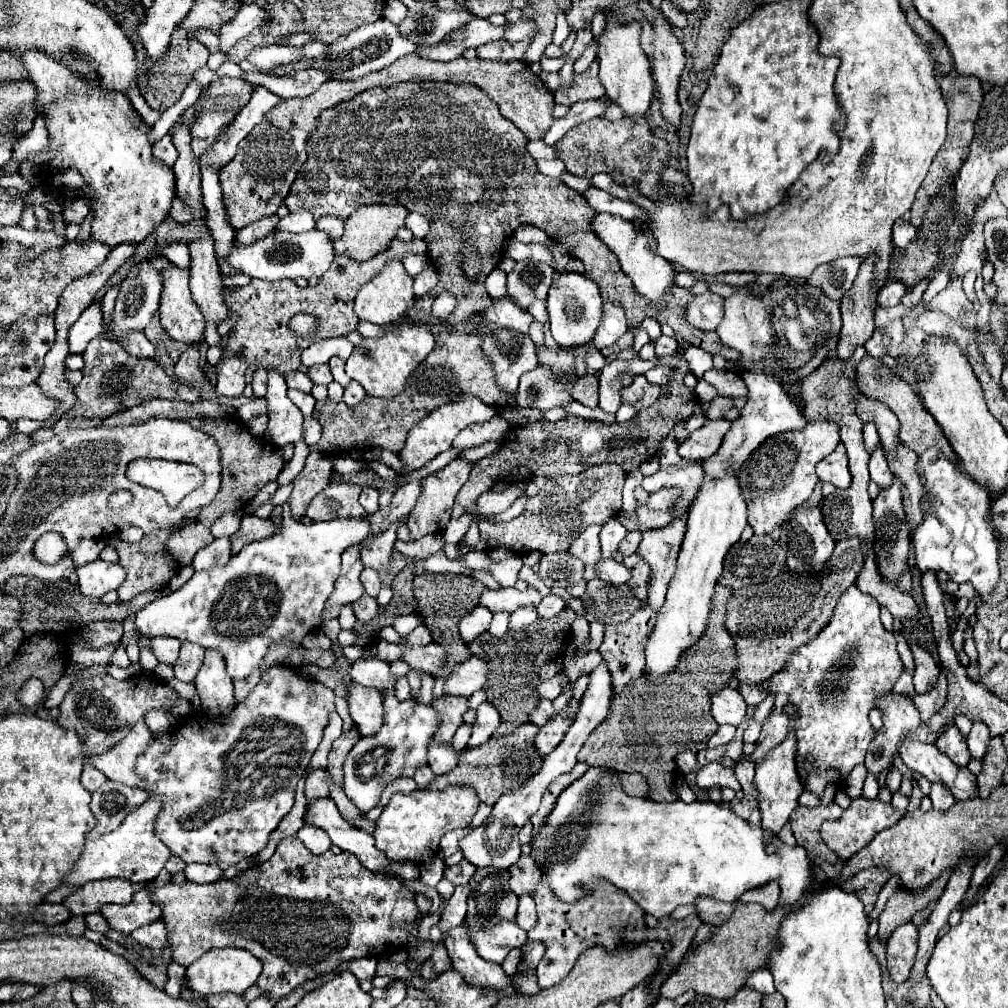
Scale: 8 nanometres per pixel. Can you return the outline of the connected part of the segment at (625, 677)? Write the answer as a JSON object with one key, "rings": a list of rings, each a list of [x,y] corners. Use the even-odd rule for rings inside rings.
{"rings":[[[651,609],[635,611],[623,625],[607,625],[605,639],[599,647],[601,655],[607,661],[609,671],[613,675],[613,691],[621,691],[627,683],[639,679],[643,675],[643,647],[647,645],[647,635],[655,623],[655,613]]]}

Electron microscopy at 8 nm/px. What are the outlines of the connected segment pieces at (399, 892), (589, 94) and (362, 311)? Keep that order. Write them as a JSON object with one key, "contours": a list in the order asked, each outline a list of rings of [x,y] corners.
{"contours":[[[[295,835],[283,839],[269,861],[259,863],[233,879],[223,879],[211,885],[167,881],[161,887],[157,881],[149,881],[145,887],[151,889],[155,903],[163,909],[163,921],[169,931],[167,937],[173,947],[173,961],[189,967],[195,959],[215,947],[247,949],[263,963],[257,985],[263,989],[263,995],[273,1001],[279,1001],[307,979],[331,973],[349,959],[377,959],[397,953],[407,943],[405,925],[415,923],[419,917],[419,909],[413,901],[415,893],[405,889],[399,879],[367,871],[359,859],[347,851],[341,855],[333,855],[331,851],[319,857],[311,855]]],[[[596,58],[583,75],[575,77],[575,85],[569,91],[555,93],[555,103],[571,105],[577,101],[599,99],[605,95],[605,89],[598,77],[599,60]]],[[[387,261],[387,265],[381,269],[379,275],[375,275],[371,281],[367,281],[363,287],[359,287],[359,293],[355,297],[353,311],[361,321],[369,321],[375,325],[393,323],[399,321],[407,309],[413,305],[413,279],[403,271],[401,261]]]]}

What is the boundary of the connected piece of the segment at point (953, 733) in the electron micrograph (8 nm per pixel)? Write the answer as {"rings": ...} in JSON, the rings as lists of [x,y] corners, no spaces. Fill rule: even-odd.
{"rings":[[[947,729],[941,737],[939,737],[939,741],[935,743],[937,747],[939,747],[939,751],[943,751],[953,763],[957,763],[957,765],[967,765],[969,763],[969,759],[971,759],[971,753],[967,751],[967,743],[965,743],[967,739],[961,735],[961,731],[959,729]]]}

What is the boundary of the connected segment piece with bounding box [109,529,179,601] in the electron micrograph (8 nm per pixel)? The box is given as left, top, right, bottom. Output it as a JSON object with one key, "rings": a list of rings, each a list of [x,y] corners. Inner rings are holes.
{"rings":[[[159,529],[155,533],[145,535],[139,543],[125,543],[125,541],[109,543],[119,553],[119,563],[127,569],[127,577],[119,587],[121,601],[131,601],[135,595],[139,595],[143,591],[163,589],[169,583],[169,579],[179,571],[179,563],[173,557],[169,557],[169,561],[165,561],[165,541],[169,535],[171,535],[169,529]]]}

